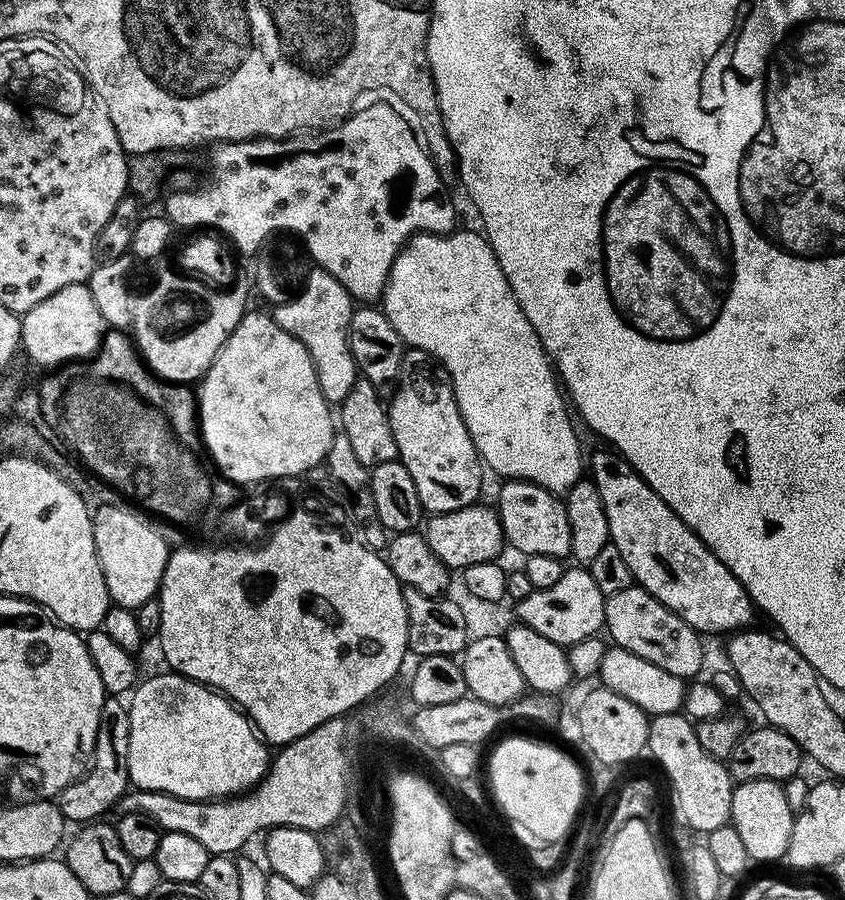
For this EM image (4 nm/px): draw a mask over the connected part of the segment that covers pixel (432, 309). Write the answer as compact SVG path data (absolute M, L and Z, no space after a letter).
M453 230L442 236L435 236L433 232L422 232L410 237L404 249L396 255L392 263L392 269L384 287L382 311L384 317L390 322L390 326L398 330L398 334L404 339L408 348L429 352L448 371L448 380L452 386L452 393L456 396L456 405L462 414L462 422L466 422L466 430L470 430L470 438L474 442L476 452L489 469L492 467L504 480L534 482L557 494L567 494L582 479L582 472L580 472L582 449L578 438L574 438L570 418L566 418L565 393L558 383L554 365L548 359L548 352L542 346L534 326L530 326L530 318L526 318L518 298L514 298L514 290L510 290L510 282L506 282L506 274L502 274L502 266L498 266L498 258L492 247L489 246L487 236L479 232Z

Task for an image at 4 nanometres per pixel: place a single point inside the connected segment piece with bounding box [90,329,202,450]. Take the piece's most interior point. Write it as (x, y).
(116, 360)

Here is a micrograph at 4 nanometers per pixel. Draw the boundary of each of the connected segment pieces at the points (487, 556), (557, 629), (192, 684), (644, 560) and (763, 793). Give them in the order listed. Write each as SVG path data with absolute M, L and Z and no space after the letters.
M484 502L471 504L457 512L437 512L429 515L423 525L422 535L426 538L430 550L434 550L434 554L438 554L440 561L449 569L466 569L476 563L490 563L506 548L500 513L495 507L487 508Z
M569 567L562 574L562 578L558 578L556 585L538 588L527 594L529 596L521 595L515 601L515 619L530 626L530 630L538 630L538 634L542 634L542 638L550 638L550 642L571 646L597 635L604 628L605 597L602 590L594 586L594 578L590 578L590 574L583 567Z
M167 674L168 676L152 676L149 680L141 679L135 685L131 693L132 700L128 704L130 714L130 758L128 759L128 778L137 789L145 788L151 792L165 792L174 794L178 798L187 800L218 800L231 798L237 794L243 794L256 787L268 773L270 763L270 748L258 735L253 723L228 699L227 696L211 689L207 684L199 684L197 680L190 680L179 674Z
M600 451L591 453L590 479L598 486L598 494L602 494L602 506L606 510L606 522L610 526L610 543L618 546L622 558L626 558L626 566L630 566L633 581L654 598L658 598L658 602L674 610L678 618L682 618L701 634L731 634L747 629L751 625L748 623L752 620L754 605L740 579L692 533L690 526L686 526L686 522L682 522L682 518L678 518L678 514L670 510L670 506L666 506L666 502L662 502L662 498L658 498L658 494L654 494L654 490L650 490L650 486L628 465L627 460L615 451Z
M747 780L732 789L732 827L738 830L749 857L756 860L781 860L788 854L794 814L786 802L783 787L775 780Z

